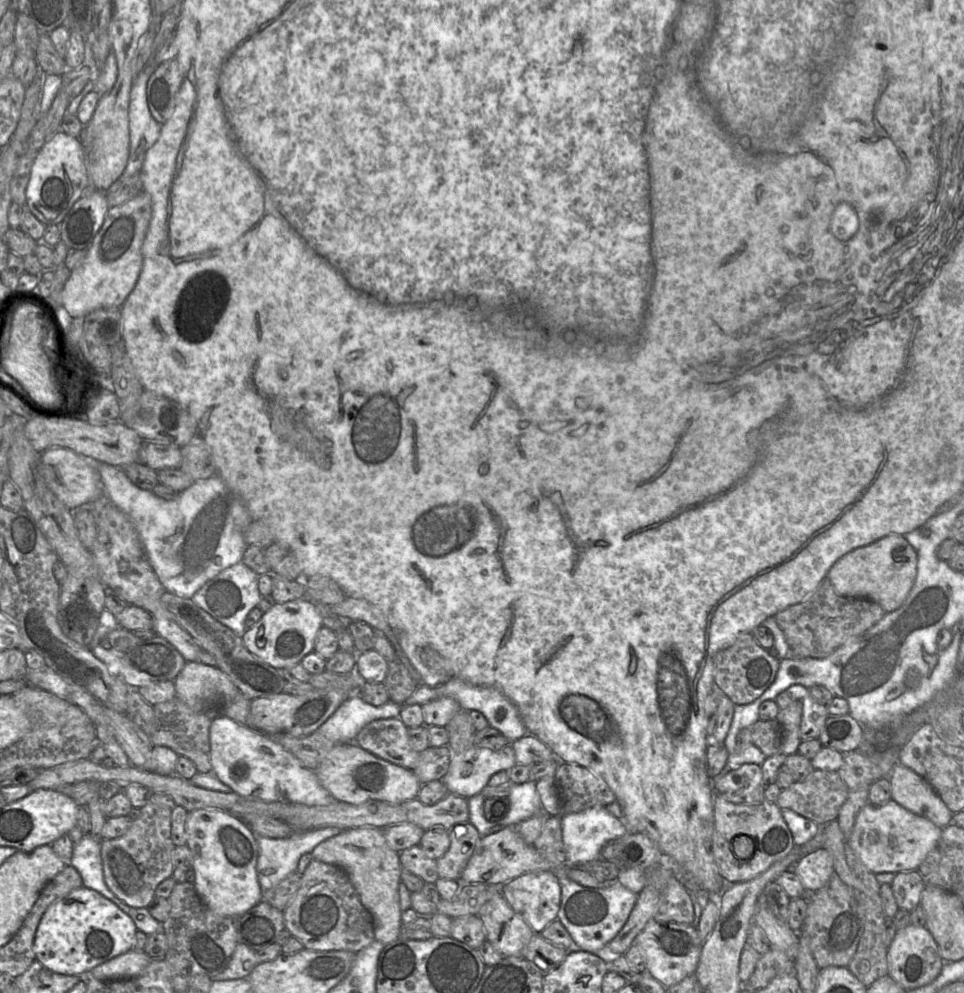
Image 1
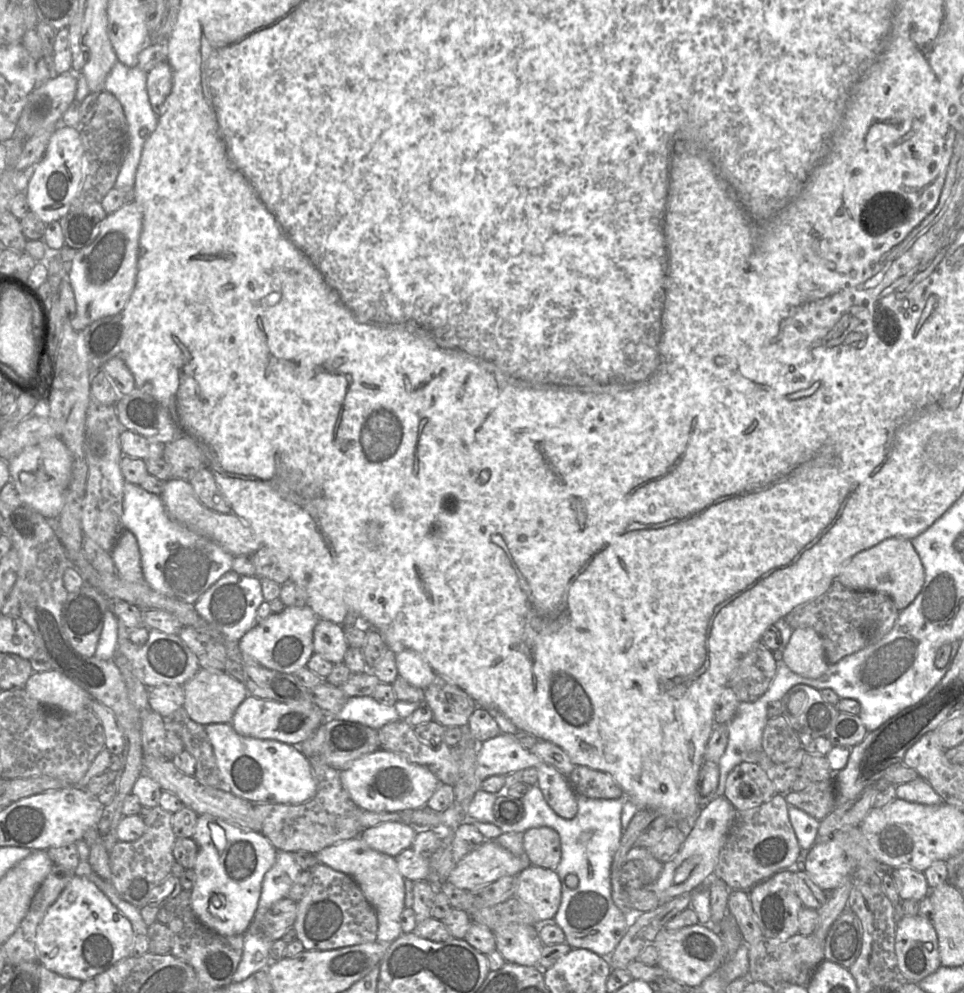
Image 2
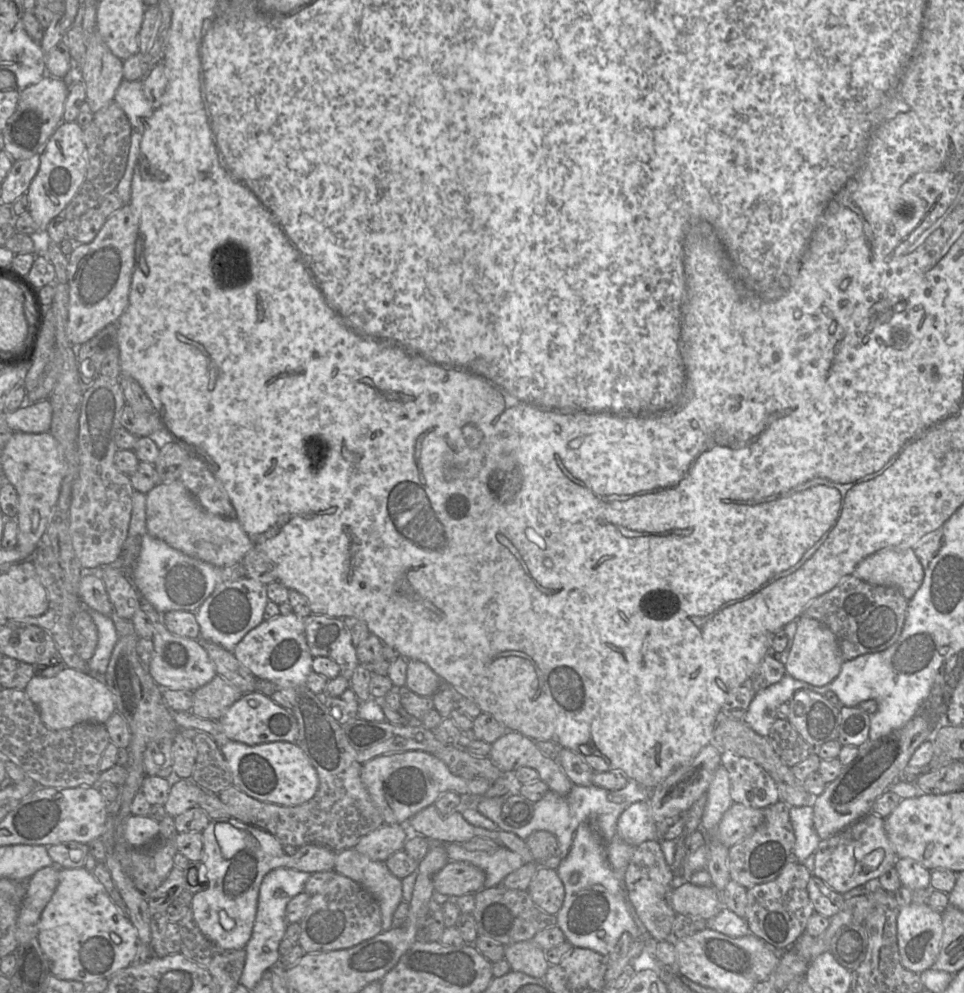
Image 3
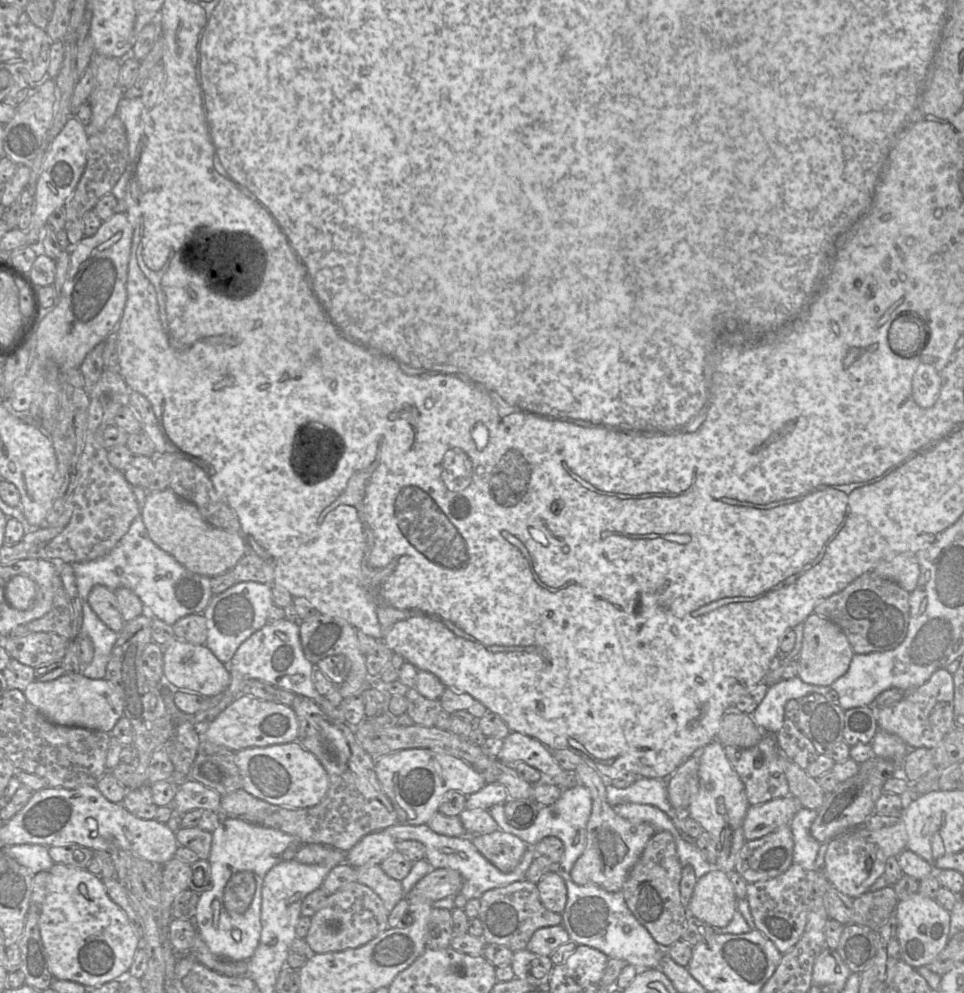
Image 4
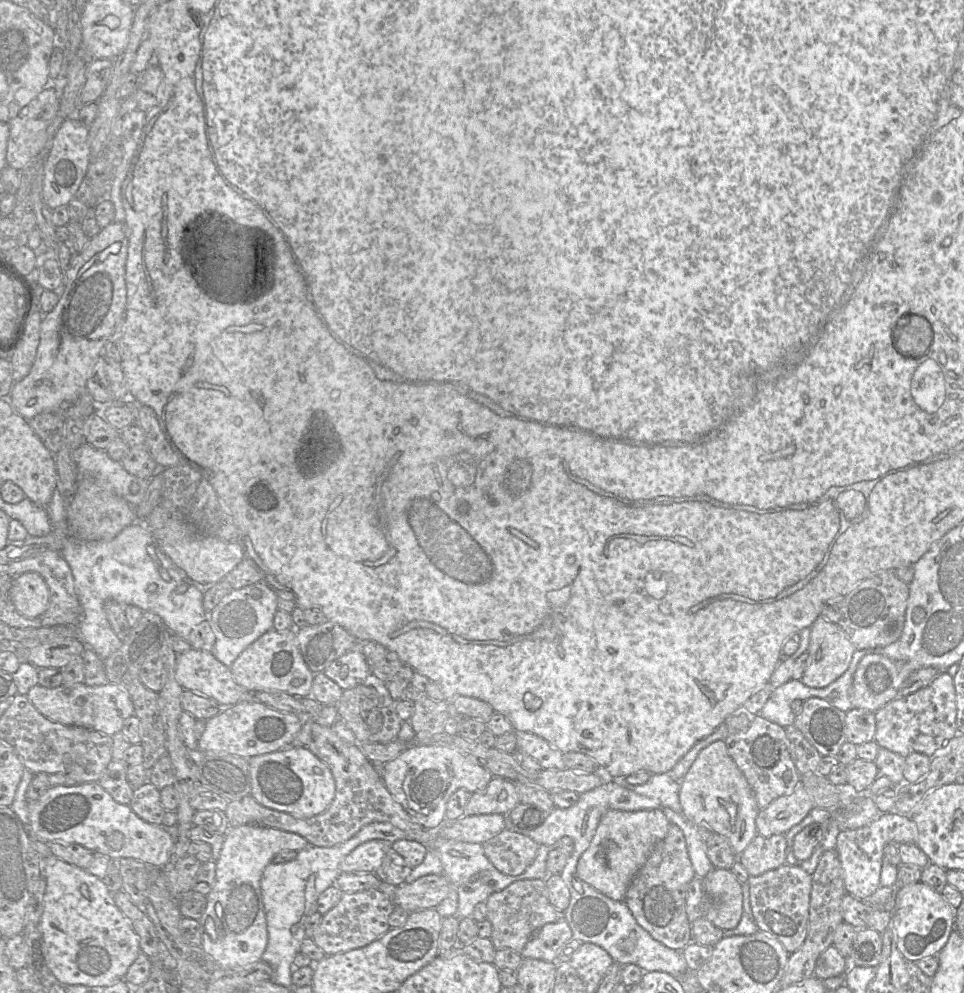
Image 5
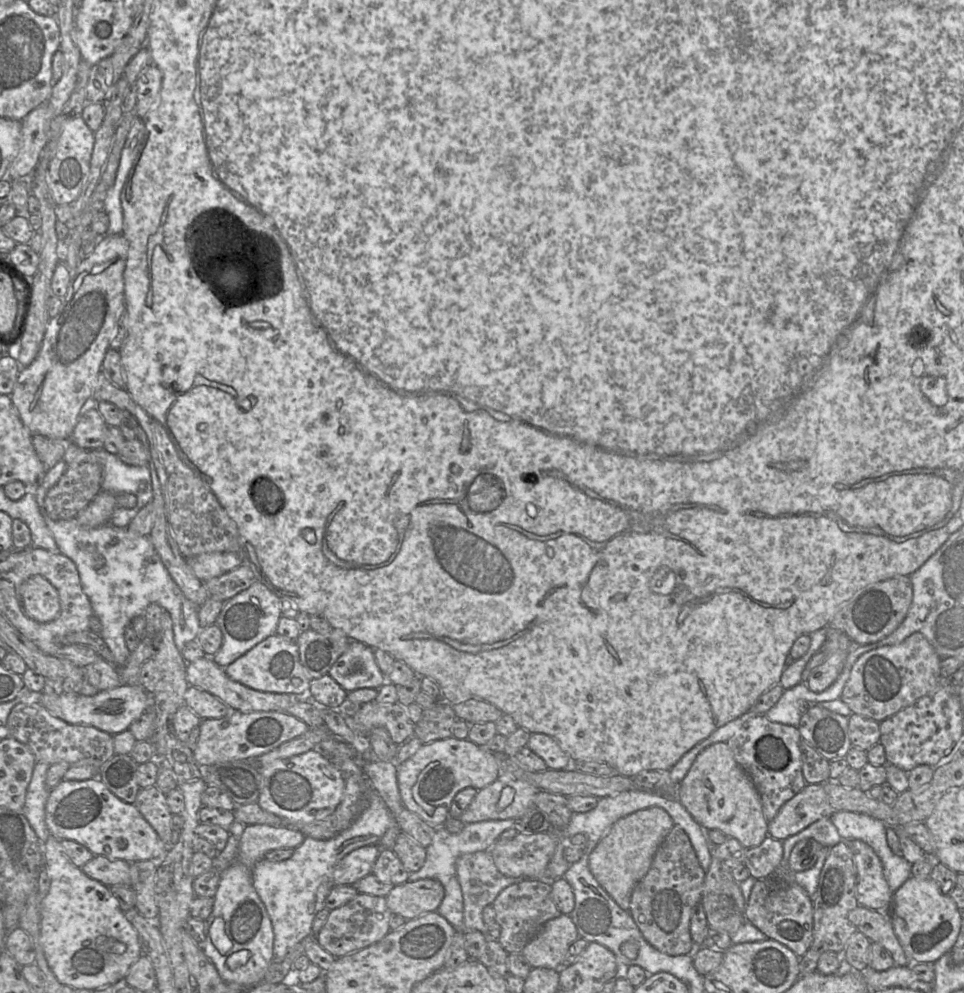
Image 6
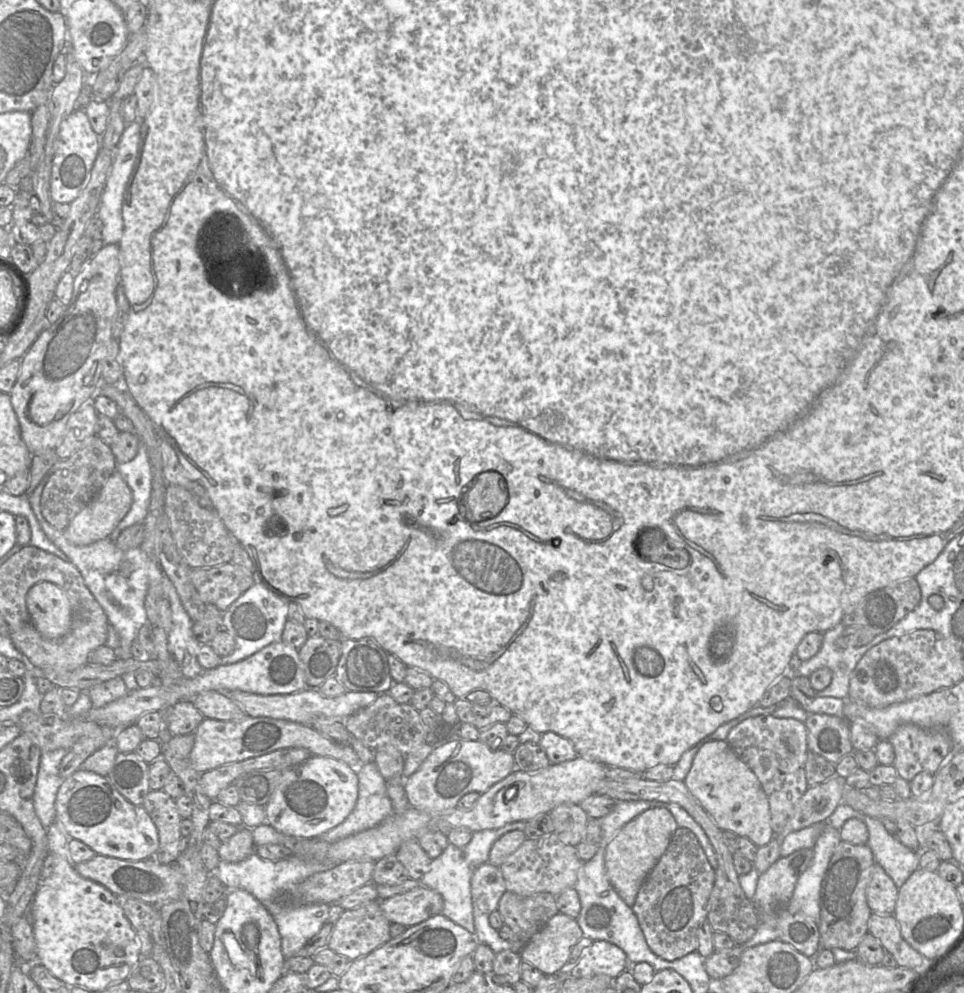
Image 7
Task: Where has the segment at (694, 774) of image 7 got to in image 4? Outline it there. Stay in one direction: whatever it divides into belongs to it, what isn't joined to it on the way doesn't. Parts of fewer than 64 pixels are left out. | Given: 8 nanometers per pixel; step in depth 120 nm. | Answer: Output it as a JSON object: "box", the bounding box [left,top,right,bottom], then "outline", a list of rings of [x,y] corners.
{"box":[686,739,750,874],"outline":[[[716,739],[704,747],[699,758],[699,790],[686,812],[716,843],[718,858],[713,868],[729,874],[734,870],[737,855],[746,842],[743,822],[750,804],[744,784],[729,763],[724,747]]]}

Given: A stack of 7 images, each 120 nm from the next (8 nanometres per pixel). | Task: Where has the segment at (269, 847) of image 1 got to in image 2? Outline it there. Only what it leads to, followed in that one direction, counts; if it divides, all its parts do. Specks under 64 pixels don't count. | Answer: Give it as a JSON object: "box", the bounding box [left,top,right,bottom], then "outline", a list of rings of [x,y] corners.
{"box":[256,851,301,914],"outline":[[[277,851],[274,865],[263,878],[256,913],[264,914],[275,902],[287,898],[301,871],[292,852]]]}

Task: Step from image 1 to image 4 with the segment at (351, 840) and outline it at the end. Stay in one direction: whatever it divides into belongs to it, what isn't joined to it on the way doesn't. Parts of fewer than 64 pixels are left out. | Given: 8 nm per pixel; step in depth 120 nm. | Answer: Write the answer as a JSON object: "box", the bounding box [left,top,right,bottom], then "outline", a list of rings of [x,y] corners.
{"box":[356,865,404,913],"outline":[[[380,865],[361,866],[356,868],[357,882],[371,888],[383,901],[385,908],[390,913],[394,907],[404,898],[401,881],[389,877]]]}

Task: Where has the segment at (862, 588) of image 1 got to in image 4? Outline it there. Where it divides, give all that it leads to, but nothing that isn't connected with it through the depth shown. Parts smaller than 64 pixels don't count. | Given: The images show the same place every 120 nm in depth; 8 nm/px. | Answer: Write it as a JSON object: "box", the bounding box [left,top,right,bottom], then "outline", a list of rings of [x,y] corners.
{"box":[872,554,920,593],"outline":[[[915,554],[896,555],[882,561],[872,571],[893,580],[909,593],[915,589],[920,574]]]}

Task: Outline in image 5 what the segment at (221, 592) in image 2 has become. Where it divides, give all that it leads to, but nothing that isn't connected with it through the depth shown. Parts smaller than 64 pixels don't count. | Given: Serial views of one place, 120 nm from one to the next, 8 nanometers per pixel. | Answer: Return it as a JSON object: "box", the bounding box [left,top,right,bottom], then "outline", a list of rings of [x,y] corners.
{"box":[207,582,277,667],"outline":[[[264,582],[234,589],[207,614],[216,641],[211,651],[220,662],[230,667],[242,651],[265,632],[273,629],[277,606],[277,594]]]}

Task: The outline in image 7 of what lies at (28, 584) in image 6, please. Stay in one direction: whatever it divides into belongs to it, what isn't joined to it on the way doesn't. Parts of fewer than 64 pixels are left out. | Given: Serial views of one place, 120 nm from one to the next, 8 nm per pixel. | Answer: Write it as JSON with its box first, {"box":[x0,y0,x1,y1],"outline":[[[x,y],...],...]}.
{"box":[26,581,70,639],"outline":[[[41,581],[32,586],[26,595],[26,605],[34,626],[45,638],[58,639],[69,631],[70,601],[56,584]]]}

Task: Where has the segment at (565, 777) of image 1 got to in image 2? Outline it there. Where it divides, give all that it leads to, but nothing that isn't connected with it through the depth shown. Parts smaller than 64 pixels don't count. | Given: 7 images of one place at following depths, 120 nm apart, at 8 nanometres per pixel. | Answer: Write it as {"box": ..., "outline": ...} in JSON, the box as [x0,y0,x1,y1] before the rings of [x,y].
{"box":[566,765,624,799],"outline":[[[575,765],[566,777],[576,795],[591,799],[617,799],[624,796],[622,788],[607,772]]]}

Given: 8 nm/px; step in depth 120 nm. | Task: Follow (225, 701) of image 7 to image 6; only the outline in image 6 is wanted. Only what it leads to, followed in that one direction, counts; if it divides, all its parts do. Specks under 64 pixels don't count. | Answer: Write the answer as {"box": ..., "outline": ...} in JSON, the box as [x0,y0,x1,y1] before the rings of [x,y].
{"box":[184,685,231,719],"outline":[[[190,685],[184,695],[184,705],[201,719],[219,719],[231,712],[231,709],[216,696]]]}

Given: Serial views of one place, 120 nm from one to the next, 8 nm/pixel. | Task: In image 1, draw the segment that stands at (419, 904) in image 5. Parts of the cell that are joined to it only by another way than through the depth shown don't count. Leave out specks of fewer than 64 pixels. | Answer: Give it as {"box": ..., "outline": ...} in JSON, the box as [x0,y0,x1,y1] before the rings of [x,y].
{"box":[460,826,553,885],"outline":[[[506,826],[496,833],[481,837],[461,874],[460,881],[463,884],[503,885],[525,873],[550,871],[552,868],[553,863],[545,859],[533,845],[527,844],[516,826]]]}

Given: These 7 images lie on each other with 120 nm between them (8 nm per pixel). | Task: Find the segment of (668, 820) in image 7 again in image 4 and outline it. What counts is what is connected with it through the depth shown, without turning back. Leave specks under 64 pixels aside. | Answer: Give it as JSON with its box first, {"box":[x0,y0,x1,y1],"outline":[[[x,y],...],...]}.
{"box":[570,762,656,892],"outline":[[[581,762],[574,773],[580,784],[587,787],[592,797],[592,810],[586,826],[586,846],[570,872],[578,885],[595,884],[608,892],[622,891],[630,870],[639,860],[647,842],[656,833],[646,822],[632,822],[615,813],[608,803],[606,786],[609,783],[592,766]]]}

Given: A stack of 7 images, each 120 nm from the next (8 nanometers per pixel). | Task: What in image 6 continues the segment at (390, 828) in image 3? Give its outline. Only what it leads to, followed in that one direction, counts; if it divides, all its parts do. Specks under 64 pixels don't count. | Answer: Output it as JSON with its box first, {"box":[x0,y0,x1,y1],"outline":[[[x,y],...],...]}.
{"box":[333,845,380,886],"outline":[[[367,845],[347,854],[333,871],[333,886],[353,885],[358,880],[372,874],[380,854],[378,845]]]}

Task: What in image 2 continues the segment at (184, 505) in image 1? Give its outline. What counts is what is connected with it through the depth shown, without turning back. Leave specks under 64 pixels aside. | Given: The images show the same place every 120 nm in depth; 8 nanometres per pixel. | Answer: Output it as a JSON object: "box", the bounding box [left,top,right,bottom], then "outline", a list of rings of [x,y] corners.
{"box":[122,481,234,604],"outline":[[[125,481],[124,485],[124,498],[123,498],[123,516],[122,522],[124,530],[128,530],[134,534],[137,539],[139,550],[140,550],[140,558],[141,558],[141,565],[142,565],[142,572],[145,582],[155,591],[164,594],[168,597],[176,598],[181,601],[184,601],[189,604],[194,604],[201,595],[216,581],[218,581],[224,574],[232,569],[232,563],[234,560],[234,556],[229,552],[225,551],[220,545],[212,541],[211,539],[190,530],[189,528],[185,527],[181,523],[174,520],[166,511],[165,506],[161,500],[160,495],[152,494],[146,490],[144,490],[140,485],[131,484]]]}

